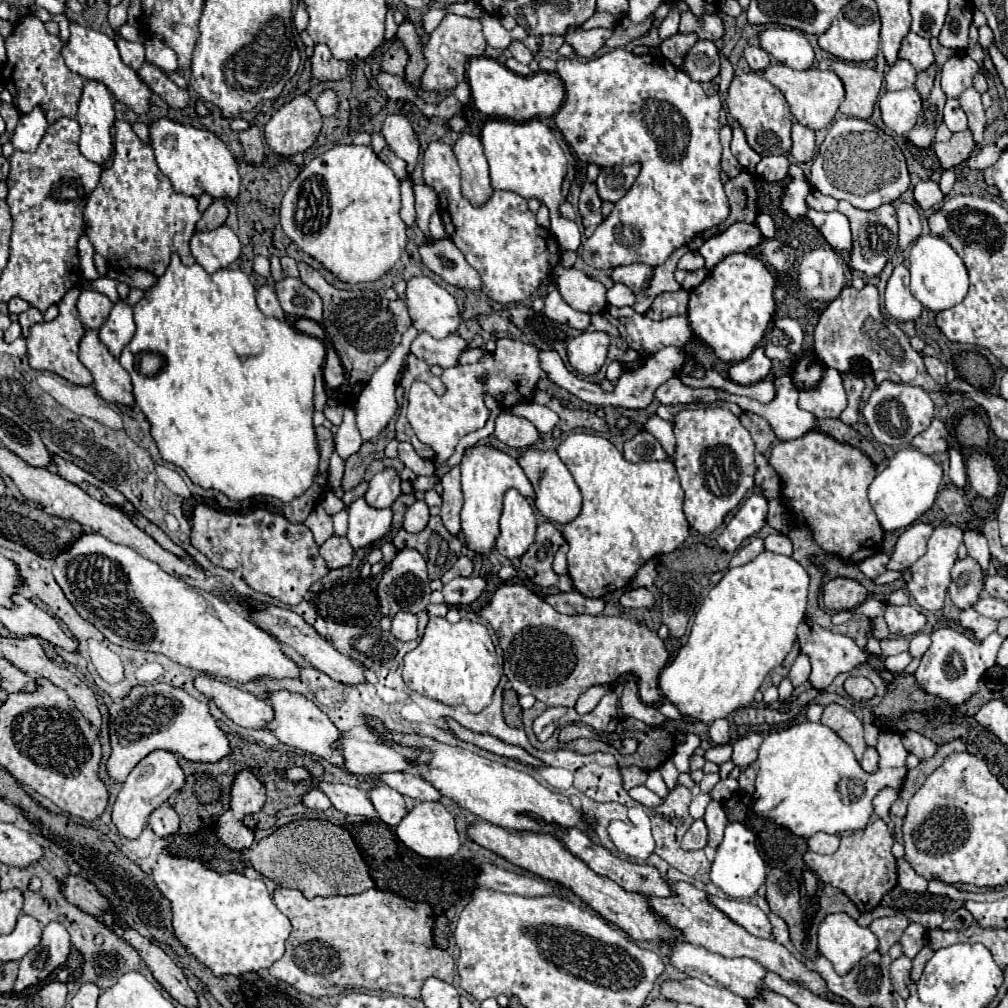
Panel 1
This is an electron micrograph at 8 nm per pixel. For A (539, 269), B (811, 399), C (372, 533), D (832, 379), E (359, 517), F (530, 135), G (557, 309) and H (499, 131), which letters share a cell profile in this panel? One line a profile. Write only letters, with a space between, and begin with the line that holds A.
A
B D
C E
F H
G

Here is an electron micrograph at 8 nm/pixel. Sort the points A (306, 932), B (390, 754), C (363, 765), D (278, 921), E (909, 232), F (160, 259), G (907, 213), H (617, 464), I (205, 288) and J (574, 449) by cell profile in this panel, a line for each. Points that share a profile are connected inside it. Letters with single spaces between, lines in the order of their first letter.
A
B C
D
E G
F
H J
I

